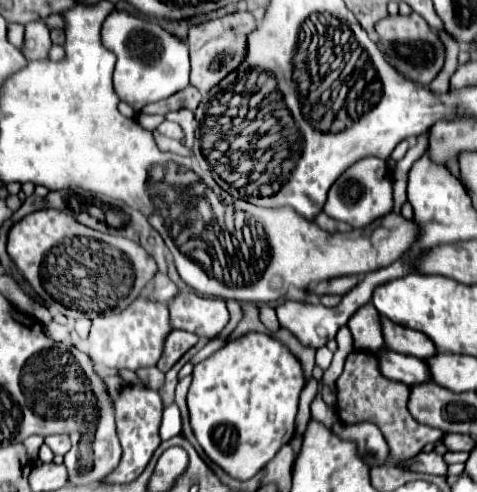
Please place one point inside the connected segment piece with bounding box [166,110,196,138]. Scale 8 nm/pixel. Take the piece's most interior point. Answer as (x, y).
(185, 118)

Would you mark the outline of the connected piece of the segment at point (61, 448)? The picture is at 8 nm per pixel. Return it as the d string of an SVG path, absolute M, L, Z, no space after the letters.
M46 436L44 444L48 444L50 450L54 454L60 454L60 456L64 456L70 450L70 438L68 436Z

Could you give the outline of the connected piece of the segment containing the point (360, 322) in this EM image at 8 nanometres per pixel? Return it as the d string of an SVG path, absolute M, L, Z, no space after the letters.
M366 304L358 308L350 322L348 328L352 332L354 340L354 350L366 350L366 352L378 352L384 346L382 338L382 326L380 326L380 314L372 304Z

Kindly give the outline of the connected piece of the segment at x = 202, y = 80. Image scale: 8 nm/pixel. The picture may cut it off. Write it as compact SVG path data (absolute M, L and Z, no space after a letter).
M234 12L222 18L208 20L204 24L194 24L188 30L188 48L190 48L190 84L198 90L208 92L216 86L226 74L236 70L246 56L246 34L252 30L254 20L248 12Z

